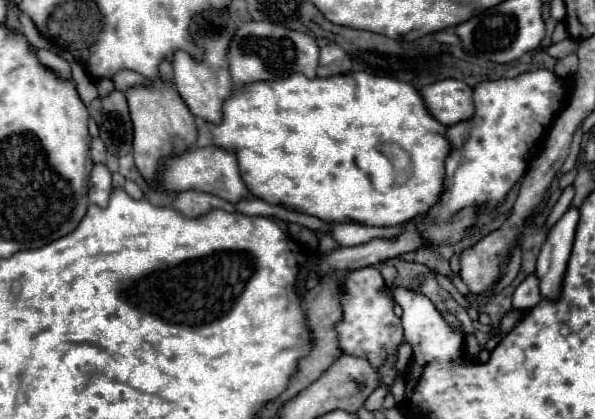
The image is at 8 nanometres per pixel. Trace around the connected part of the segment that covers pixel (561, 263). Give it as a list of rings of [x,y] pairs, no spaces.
[[[571,208],[547,234],[535,272],[539,278],[541,298],[555,298],[555,294],[559,294],[559,286],[563,286],[563,270],[567,270],[567,258],[571,256],[577,220],[579,210]]]

